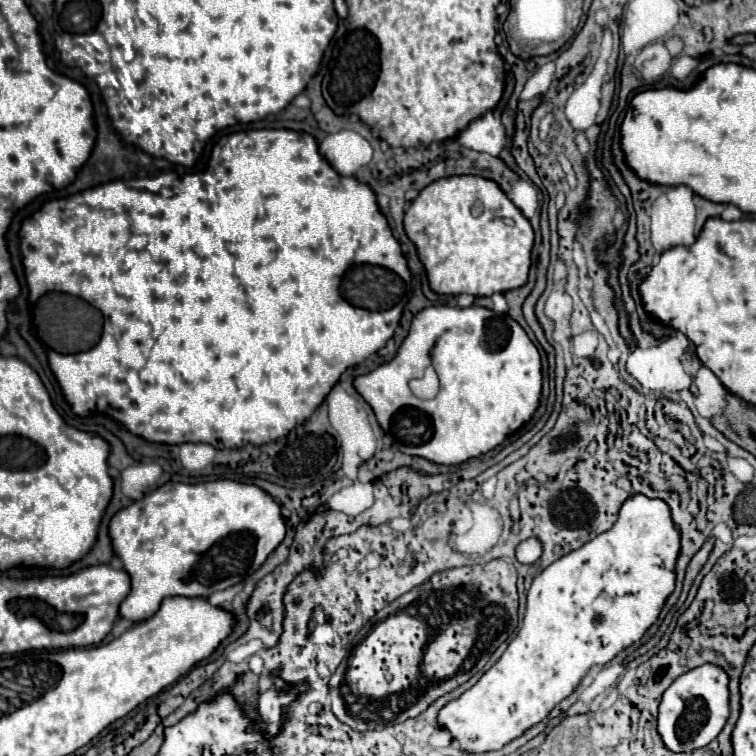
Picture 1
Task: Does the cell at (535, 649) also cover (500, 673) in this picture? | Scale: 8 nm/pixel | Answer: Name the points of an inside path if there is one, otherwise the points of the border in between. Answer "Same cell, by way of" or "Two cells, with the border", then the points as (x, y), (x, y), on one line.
Same cell, by way of (509, 680)

